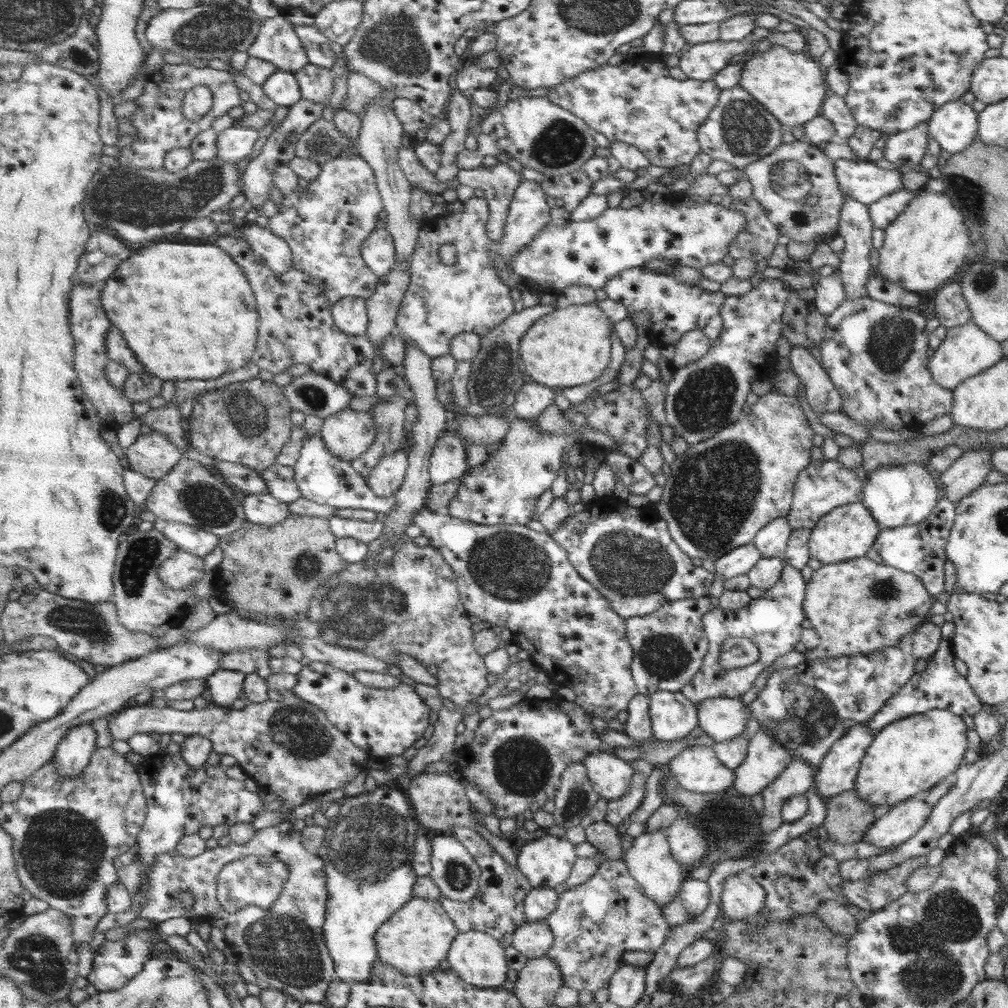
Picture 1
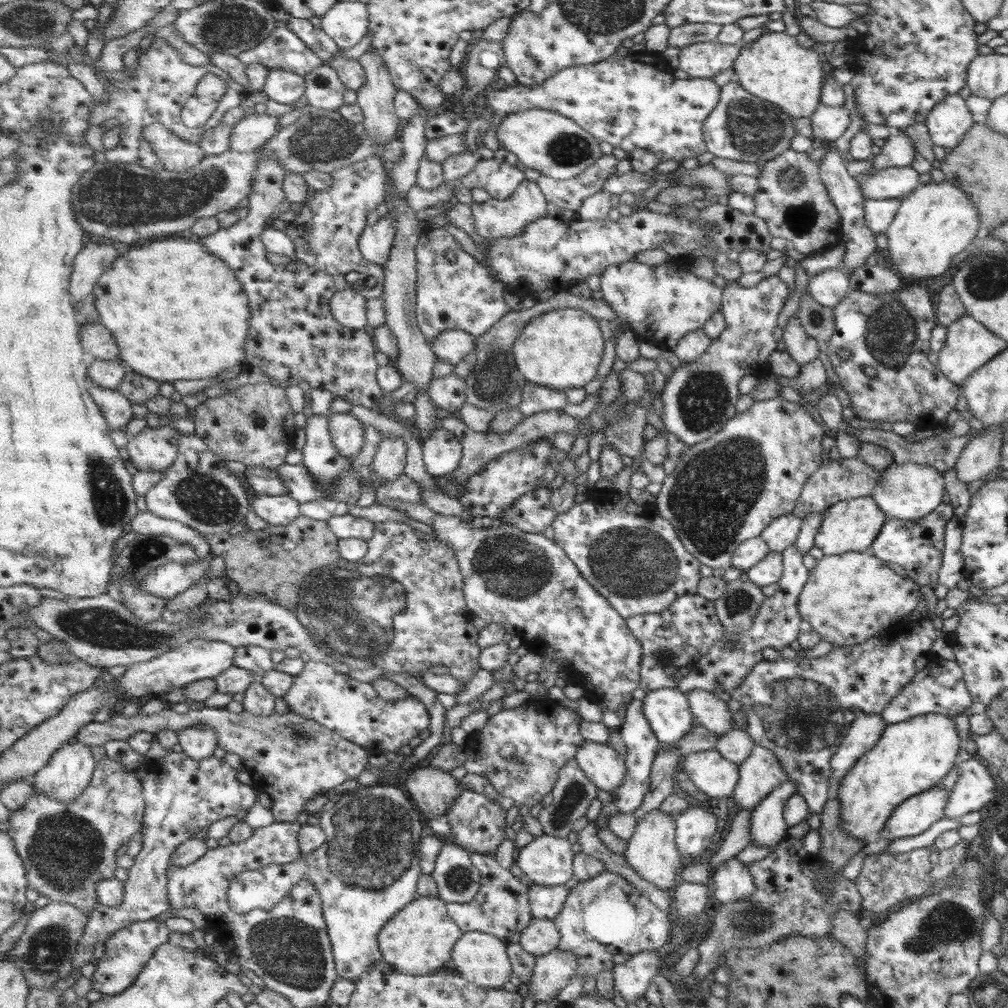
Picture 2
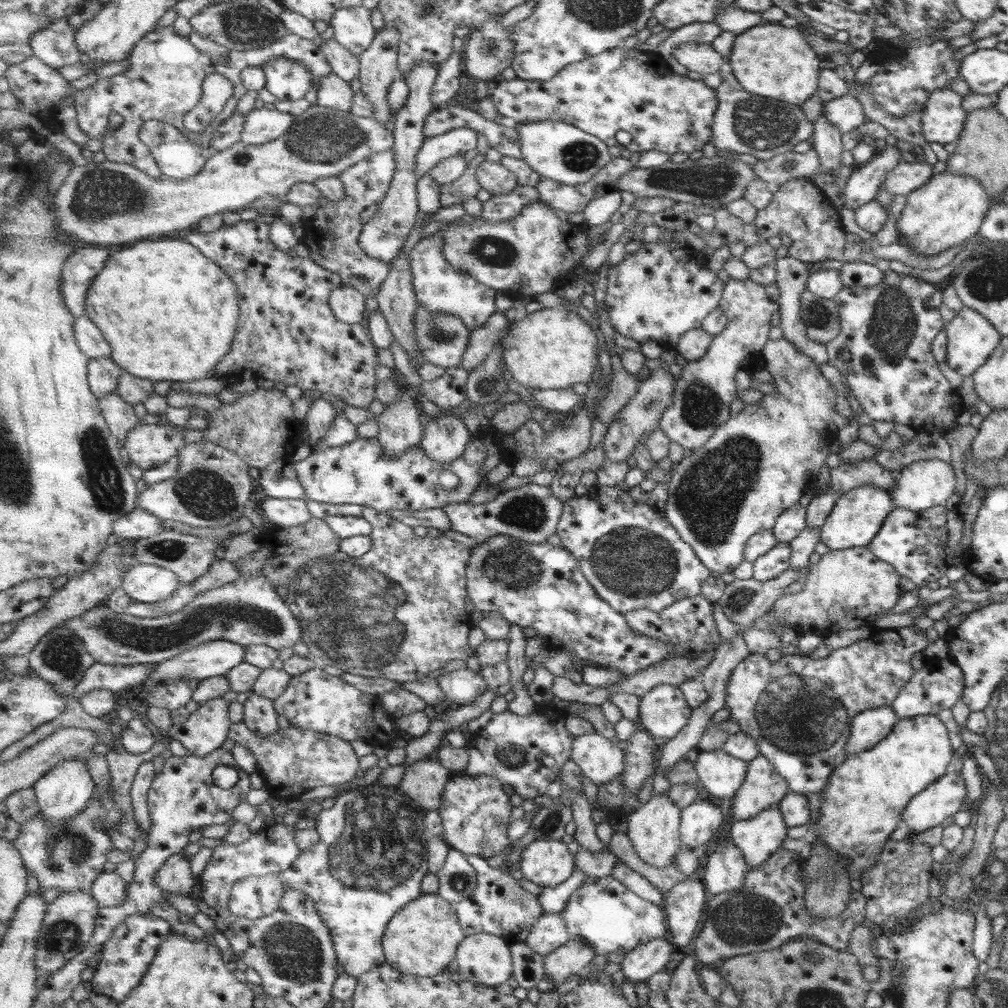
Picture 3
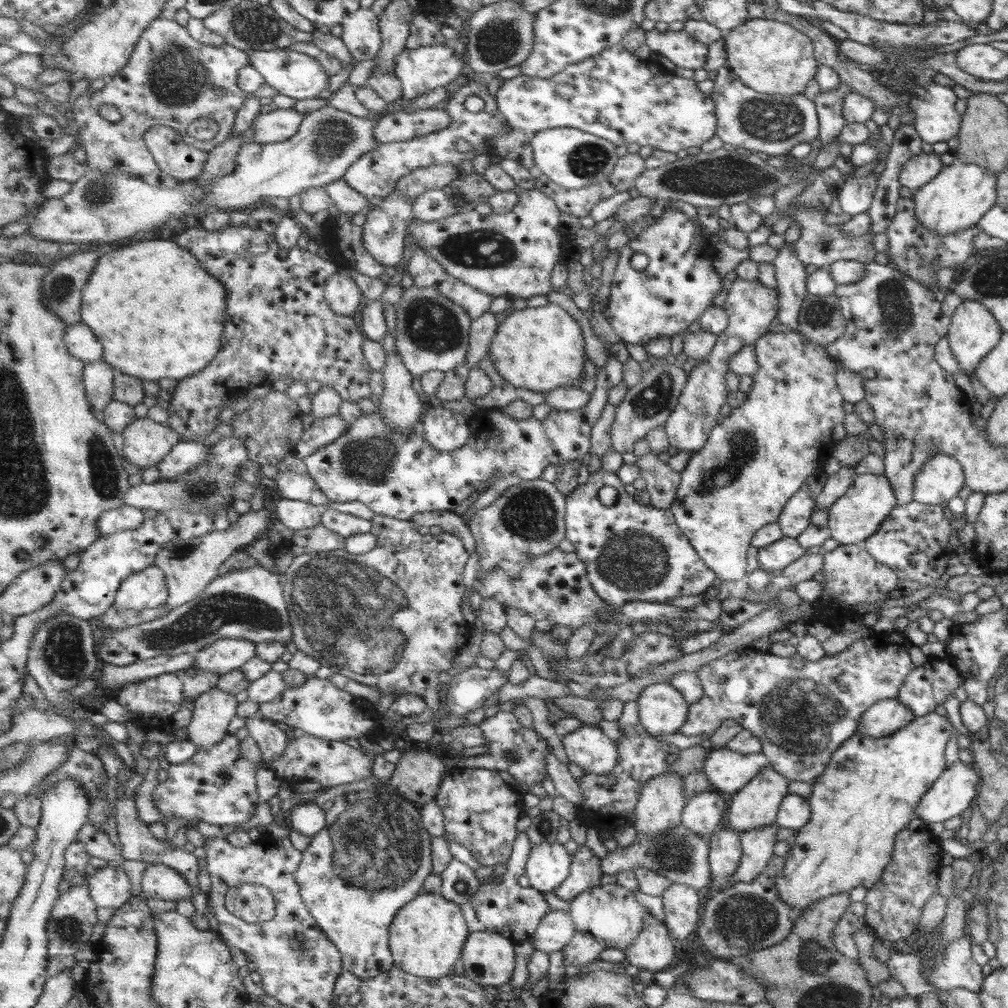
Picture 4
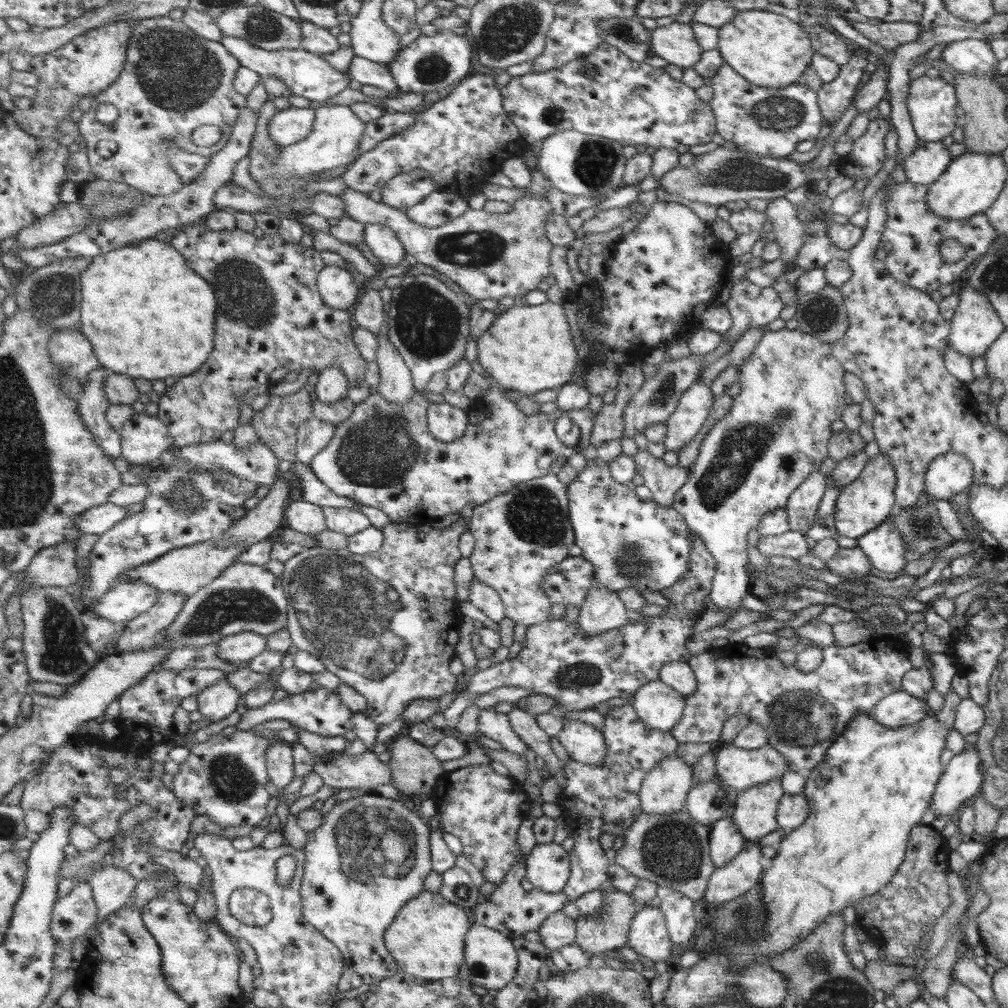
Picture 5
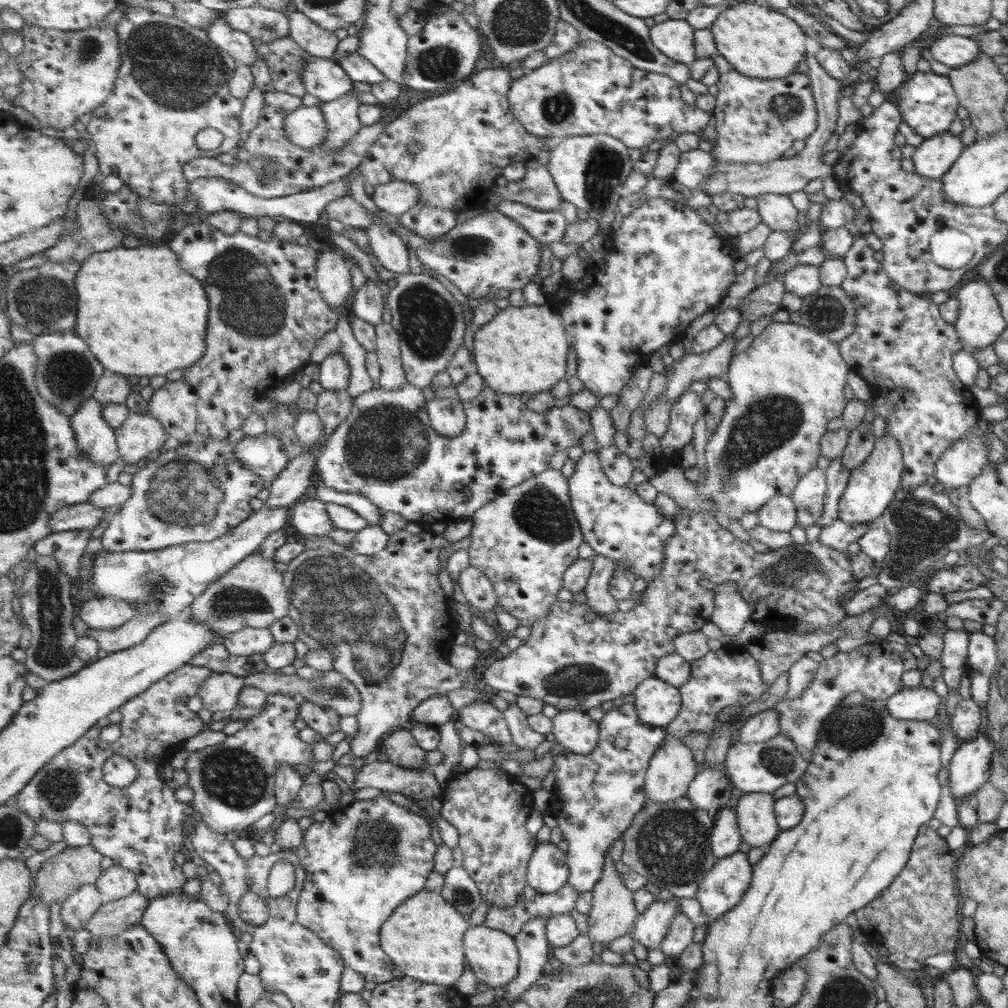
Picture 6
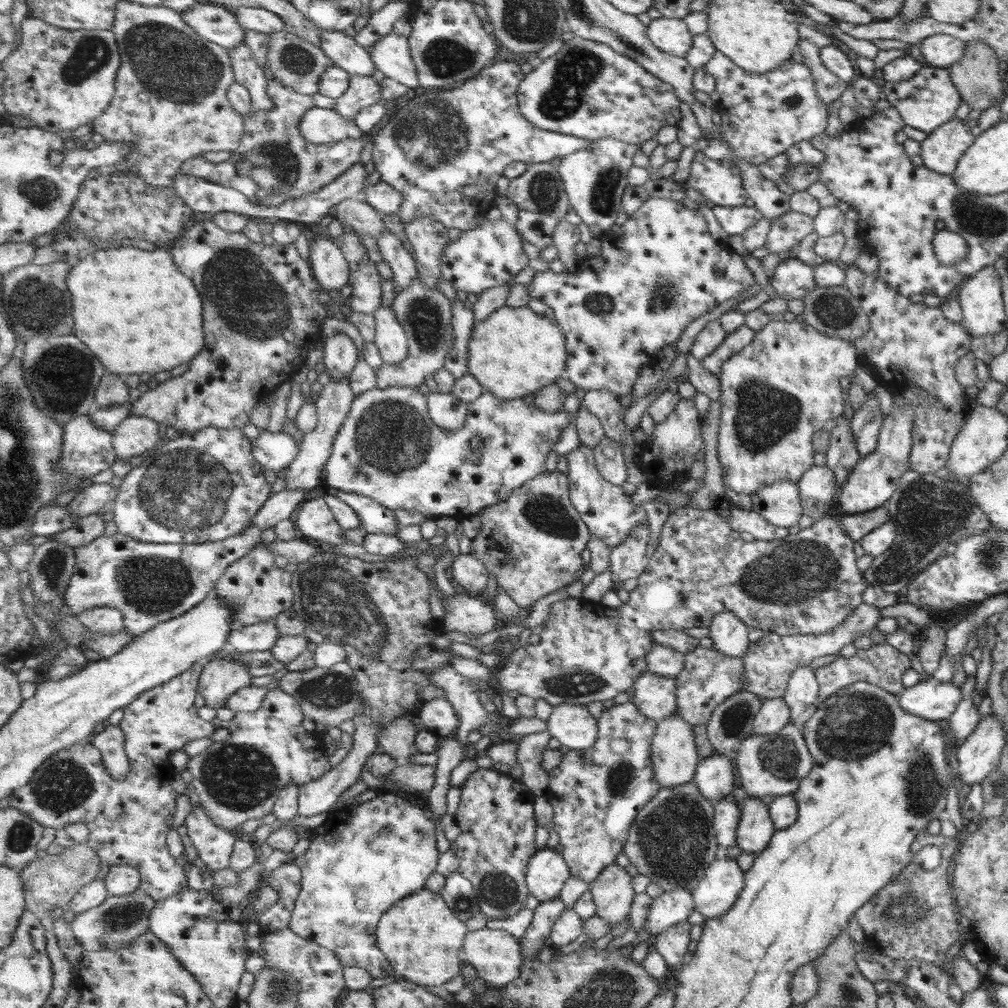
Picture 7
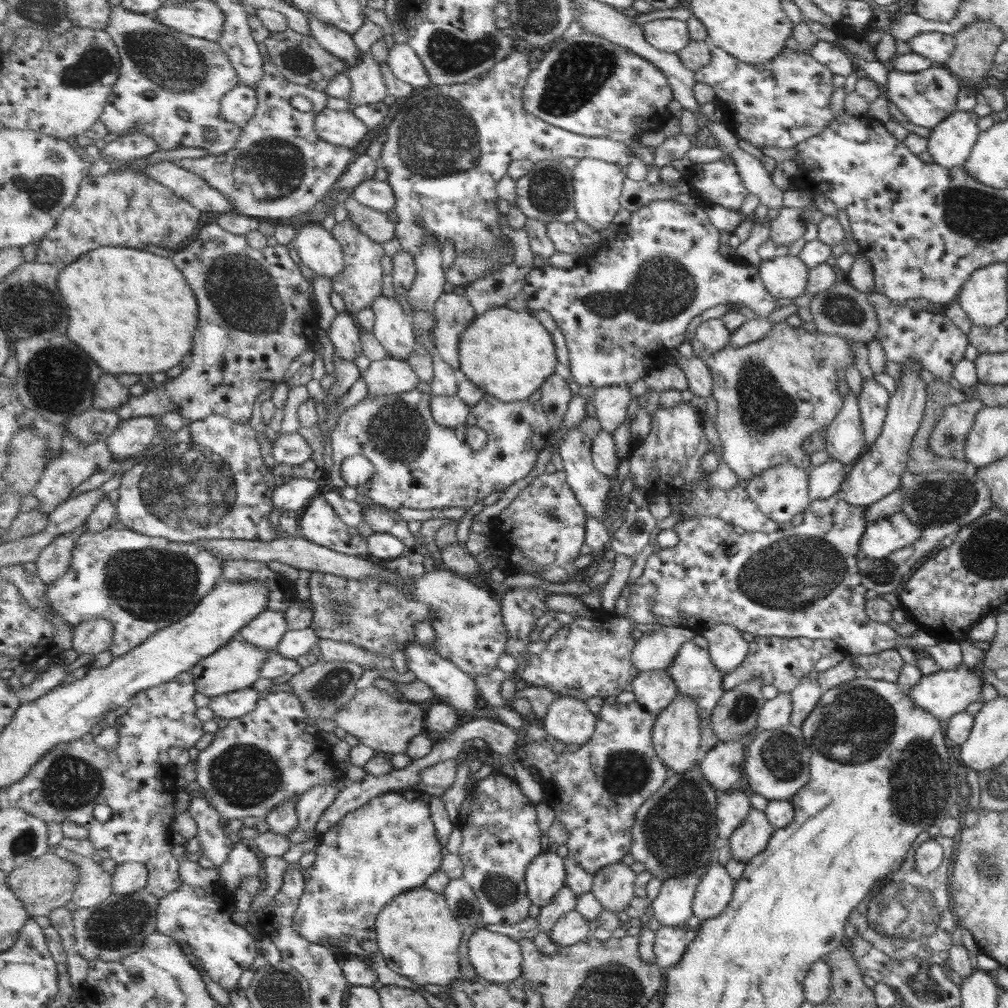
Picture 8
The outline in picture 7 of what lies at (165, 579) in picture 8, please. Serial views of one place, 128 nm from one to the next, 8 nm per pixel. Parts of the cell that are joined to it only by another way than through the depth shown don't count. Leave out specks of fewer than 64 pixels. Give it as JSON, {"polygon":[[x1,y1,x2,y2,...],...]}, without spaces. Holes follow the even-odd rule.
{"polygon":[[283,490,270,496,261,511,252,519,249,527,231,539,209,541,201,544,153,544,151,542,137,542,116,532,112,536,103,535,91,544,77,548,76,565,71,576,71,584,64,599,65,610,75,616,97,606,117,608,125,615,125,631,131,633,132,640,141,637,147,631,155,628,157,624,184,615,187,611,197,607,214,593,216,585,228,568,237,560,247,556,252,549,261,543,261,534,266,529,277,527,277,524,294,518,300,506,305,502,309,491]]}

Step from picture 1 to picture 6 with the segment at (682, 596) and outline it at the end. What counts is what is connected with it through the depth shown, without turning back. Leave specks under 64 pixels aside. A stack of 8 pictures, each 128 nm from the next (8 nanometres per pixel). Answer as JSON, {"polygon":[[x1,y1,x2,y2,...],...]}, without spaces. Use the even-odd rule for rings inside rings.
{"polygon":[[595,452,586,453,576,462,576,472,569,483,574,514,595,555,611,558,647,582,657,578,663,572,667,541,677,533,675,518,664,516,659,506,645,502,634,489,613,484]]}

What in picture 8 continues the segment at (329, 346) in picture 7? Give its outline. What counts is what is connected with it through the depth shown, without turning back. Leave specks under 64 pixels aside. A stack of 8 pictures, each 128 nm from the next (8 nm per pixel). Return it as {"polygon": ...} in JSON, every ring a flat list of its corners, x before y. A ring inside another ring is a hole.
{"polygon":[[349,311,339,312,328,330,328,338,334,345,334,354,341,360,355,362,361,356,362,344,355,315]]}

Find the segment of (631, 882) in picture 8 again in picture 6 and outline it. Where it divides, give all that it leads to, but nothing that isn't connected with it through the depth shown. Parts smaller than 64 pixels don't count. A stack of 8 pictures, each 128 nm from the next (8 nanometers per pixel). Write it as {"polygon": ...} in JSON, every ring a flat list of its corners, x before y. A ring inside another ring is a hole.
{"polygon":[[607,850,605,866,603,866,603,876,601,880,597,882,597,886,592,890,594,901,592,904,592,910,588,915,588,928,586,933,586,936,589,937,590,941,601,946,608,945,609,942,613,942,613,940,617,940,617,938,621,938,621,936,625,936,625,934,632,934,635,923,640,915,639,911,637,911,634,892,625,886,625,882,623,878,621,878,621,874,615,869,615,864,613,864,613,860,608,853,609,850]]}

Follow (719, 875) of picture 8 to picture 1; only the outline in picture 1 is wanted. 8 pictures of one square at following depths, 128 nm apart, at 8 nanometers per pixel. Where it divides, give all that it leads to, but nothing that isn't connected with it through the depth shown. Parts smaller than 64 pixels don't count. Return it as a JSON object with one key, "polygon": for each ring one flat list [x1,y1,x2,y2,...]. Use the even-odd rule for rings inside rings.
{"polygon":[[801,758,791,759,783,772,760,791,763,796,763,809,759,816,759,827,763,832,773,831,781,825,781,803,787,797,804,795,813,786,814,774,811,763]]}

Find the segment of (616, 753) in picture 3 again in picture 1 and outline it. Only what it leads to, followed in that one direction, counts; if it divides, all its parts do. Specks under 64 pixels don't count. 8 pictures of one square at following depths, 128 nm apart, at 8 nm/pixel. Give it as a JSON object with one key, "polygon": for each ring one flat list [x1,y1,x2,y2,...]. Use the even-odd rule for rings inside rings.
{"polygon":[[601,750,587,756,583,763,587,765,587,774,597,794,607,801,623,798,629,790,635,776,633,765,615,753]]}

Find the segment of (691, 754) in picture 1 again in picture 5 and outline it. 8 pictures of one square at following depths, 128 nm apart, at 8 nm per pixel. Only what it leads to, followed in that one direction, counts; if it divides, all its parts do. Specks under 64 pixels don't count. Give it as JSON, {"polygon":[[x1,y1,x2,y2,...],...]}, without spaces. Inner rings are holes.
{"polygon":[[723,744,714,754,718,779,723,785,729,786,729,788,736,791,744,791,745,788,763,784,775,777,781,778,783,772,789,771,787,760,773,746,767,744,753,750]]}

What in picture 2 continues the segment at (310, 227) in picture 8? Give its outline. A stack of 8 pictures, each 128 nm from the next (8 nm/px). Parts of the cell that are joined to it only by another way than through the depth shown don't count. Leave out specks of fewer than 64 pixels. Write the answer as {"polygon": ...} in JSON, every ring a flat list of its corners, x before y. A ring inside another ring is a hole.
{"polygon":[[356,289,338,290,330,303,333,314,351,330,370,329,367,299]]}

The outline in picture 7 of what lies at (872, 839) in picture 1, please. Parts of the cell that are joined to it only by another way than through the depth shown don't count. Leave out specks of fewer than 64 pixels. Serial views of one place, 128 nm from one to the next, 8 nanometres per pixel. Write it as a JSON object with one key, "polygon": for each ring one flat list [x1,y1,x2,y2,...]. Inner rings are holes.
{"polygon":[[993,714,980,718,973,732,955,750,957,776,965,784,979,784,989,772,996,770,1004,735]]}

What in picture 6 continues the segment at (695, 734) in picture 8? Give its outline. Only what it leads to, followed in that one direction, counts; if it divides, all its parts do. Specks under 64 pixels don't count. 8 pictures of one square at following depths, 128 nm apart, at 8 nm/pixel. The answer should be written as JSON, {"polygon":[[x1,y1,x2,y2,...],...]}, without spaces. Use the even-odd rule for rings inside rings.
{"polygon":[[669,735,666,744,650,760,645,783,649,802,669,804,671,800,688,796,698,770,691,748]]}

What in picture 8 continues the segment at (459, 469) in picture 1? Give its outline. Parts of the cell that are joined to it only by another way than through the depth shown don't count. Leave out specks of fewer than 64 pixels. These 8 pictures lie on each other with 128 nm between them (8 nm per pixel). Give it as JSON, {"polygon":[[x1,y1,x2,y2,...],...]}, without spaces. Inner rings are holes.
{"polygon":[[435,395,431,397,434,419,447,428,460,427,468,422,472,406,455,395]]}

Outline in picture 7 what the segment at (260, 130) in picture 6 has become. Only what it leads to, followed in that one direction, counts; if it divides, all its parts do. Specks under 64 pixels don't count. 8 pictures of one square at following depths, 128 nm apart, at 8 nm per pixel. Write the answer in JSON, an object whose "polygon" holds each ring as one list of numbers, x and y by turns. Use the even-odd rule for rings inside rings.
{"polygon":[[277,78,268,81,268,93,274,108,246,117,245,134,240,147,231,154,228,161,215,163,206,161,203,157,195,157,183,164,183,174,237,188,257,205,277,206,331,184,361,160,361,154,367,146,369,137,347,140,345,152,349,145,351,158,349,156,333,158,331,150,338,146,336,143,311,144,305,140,299,124,305,112,315,107,313,96,285,88]]}

